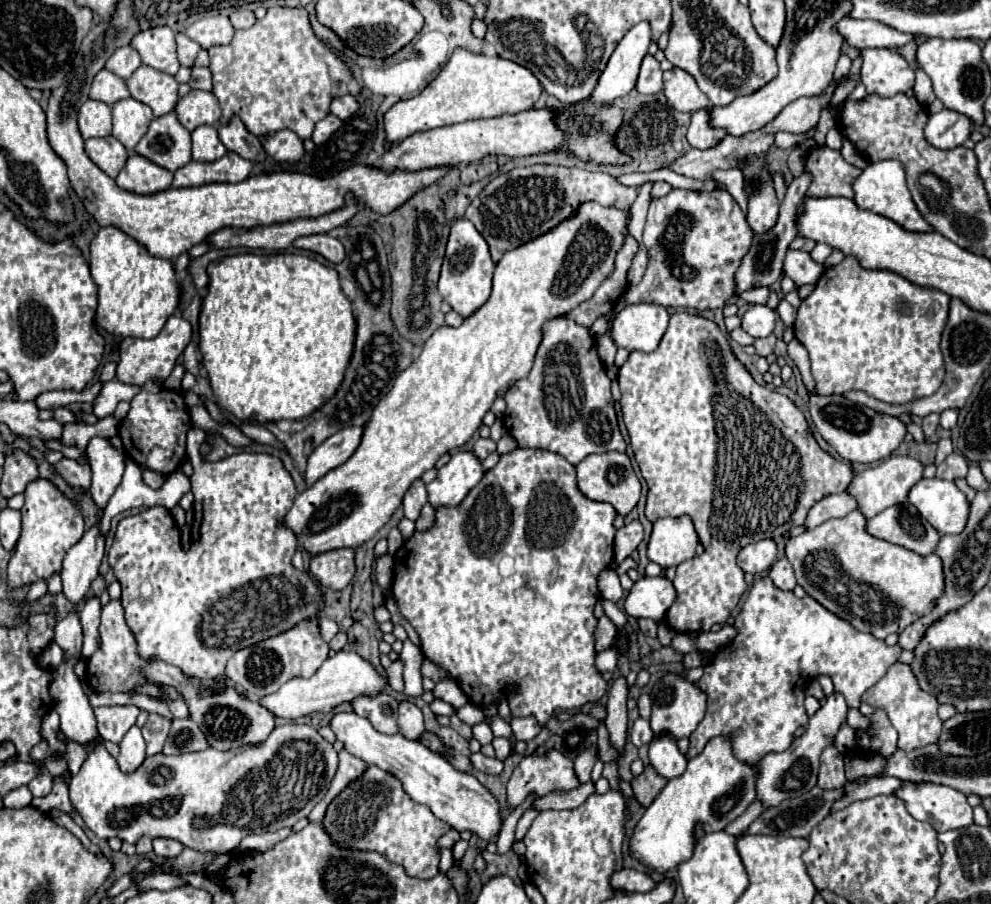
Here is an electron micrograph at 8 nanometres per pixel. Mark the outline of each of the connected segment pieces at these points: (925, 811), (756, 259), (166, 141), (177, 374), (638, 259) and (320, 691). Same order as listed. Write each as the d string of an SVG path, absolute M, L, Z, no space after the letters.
M907 784L901 790L895 792L895 796L899 796L909 812L923 822L929 822L937 832L947 832L947 830L957 830L957 828L965 828L973 824L973 808L967 802L967 796L955 788L949 786L941 786L941 784L921 784L921 786L913 786Z
M803 172L799 178L795 178L787 186L787 194L785 194L785 200L781 202L777 224L771 230L767 230L765 234L755 234L753 236L753 244L751 244L747 256L743 256L743 264L739 266L739 272L735 272L735 296L739 296L741 292L745 292L749 288L755 288L755 286L773 286L783 276L785 252L787 252L791 240L797 236L799 204L803 200L809 184L811 184L811 174Z
M171 110L151 122L147 134L135 146L135 152L175 172L191 160L191 132L181 126L177 112Z
M177 364L175 368L173 369L170 376L164 381L163 385L165 388L169 390L175 390L180 391L181 390L181 378L183 377L183 374L185 374L186 370L185 368Z
M641 244L637 256L633 258L633 264L631 264L631 268L629 268L629 274L627 274L629 282L631 282L631 284L637 284L637 282L643 278L645 268L647 268L647 252L645 252L645 248L643 248L643 244Z
M339 650L333 658L327 658L311 678L295 676L289 682L285 682L277 692L263 696L259 704L263 704L263 708L267 708L271 714L279 718L297 720L297 718L311 716L317 712L323 712L323 714L333 712L339 704L351 702L359 696L375 698L377 694L385 690L385 686L389 686L389 678L379 674L373 664L363 660L357 652Z

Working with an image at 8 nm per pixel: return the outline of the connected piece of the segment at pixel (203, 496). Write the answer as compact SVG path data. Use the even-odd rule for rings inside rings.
M191 427L191 430L187 432L186 439L186 453L193 467L193 475L190 477L191 491L195 496L195 506L199 506L197 514L195 514L193 538L191 538L193 542L191 542L189 552L185 552L182 548L179 526L169 510L157 506L157 508L149 508L149 510L137 515L123 518L119 522L117 532L115 532L115 540L113 540L111 548L109 548L109 566L113 568L113 574L121 584L121 604L123 604L123 610L125 610L125 622L127 622L129 630L133 632L133 636L137 640L139 658L143 658L143 660L163 660L163 662L167 662L171 666L181 668L181 672L185 676L195 676L199 680L217 680L217 678L223 678L223 668L225 668L227 660L239 648L247 648L247 646L251 646L251 644L255 644L259 640L281 634L281 632L293 628L301 618L313 618L315 612L319 612L323 608L323 598L317 592L317 580L311 574L305 574L305 572L295 570L291 566L291 556L298 549L299 543L295 538L295 534L289 528L281 526L281 518L293 506L297 490L295 490L293 478L285 470L283 462L279 458L275 458L275 456L269 456L269 454L249 454L249 452L241 452L241 454L229 456L229 458L219 460L219 462L201 462L198 445L200 445L202 435L206 435L205 431Z

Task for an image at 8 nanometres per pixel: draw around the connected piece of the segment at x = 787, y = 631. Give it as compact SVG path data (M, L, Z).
M759 578L753 584L733 626L737 636L719 652L715 652L713 660L703 668L703 676L695 682L695 686L707 694L707 712L697 730L689 736L689 752L685 754L687 758L703 752L705 744L715 736L727 736L731 740L735 758L743 760L745 764L755 764L769 752L783 752L791 746L795 730L801 724L807 724L803 708L805 682L821 674L827 675L833 681L834 691L841 692L851 708L859 708L865 690L881 680L887 668L895 664L901 654L897 644L887 646L883 640L877 640L871 634L857 632L811 596L797 598L793 592L775 588L771 578Z

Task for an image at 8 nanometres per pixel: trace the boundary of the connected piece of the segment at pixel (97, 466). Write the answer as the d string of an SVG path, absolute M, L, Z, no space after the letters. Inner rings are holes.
M91 438L87 444L87 458L93 470L91 496L97 508L103 512L107 500L113 496L125 468L125 454L117 450L109 438Z

